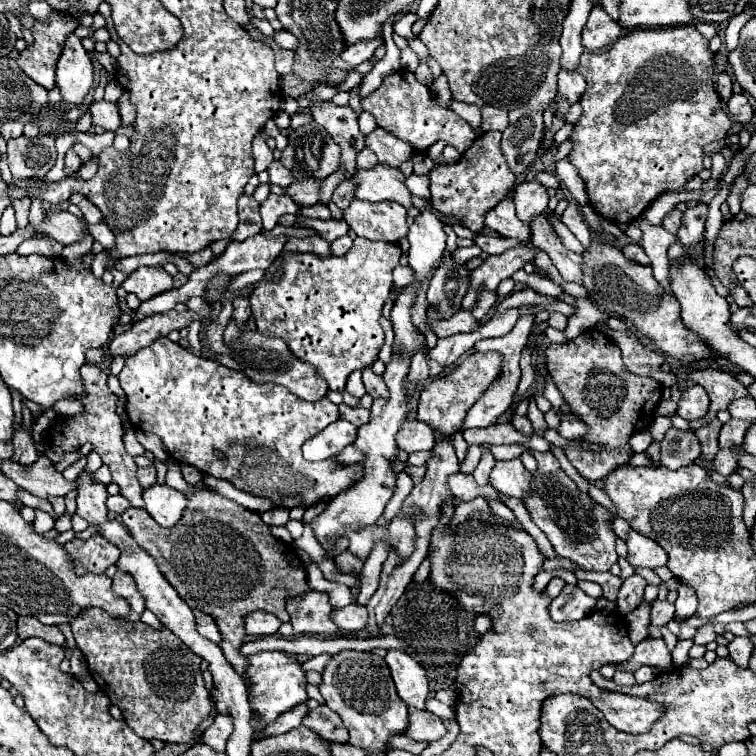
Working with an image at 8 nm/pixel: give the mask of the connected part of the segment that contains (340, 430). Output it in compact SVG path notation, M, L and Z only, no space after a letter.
M338 419L336 423L330 423L324 431L310 437L302 445L304 459L308 461L324 461L330 457L336 457L346 445L350 445L356 437L356 427L348 421Z

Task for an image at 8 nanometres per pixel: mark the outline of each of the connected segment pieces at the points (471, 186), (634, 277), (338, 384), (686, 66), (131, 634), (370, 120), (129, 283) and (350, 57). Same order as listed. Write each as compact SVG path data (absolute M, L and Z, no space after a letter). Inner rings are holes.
M490 131L478 137L468 151L462 153L460 161L454 165L438 165L428 173L432 205L444 215L464 217L464 227L480 233L484 227L484 211L496 207L516 183L516 175L508 167L504 153L500 151L500 133Z
M592 243L592 247L586 249L582 257L584 287L604 313L608 313L610 317L620 317L626 323L634 325L644 337L652 339L662 353L672 355L682 363L714 357L714 351L708 345L704 345L696 333L682 325L678 301L670 295L664 295L664 289L652 275L652 267L632 263L624 259L620 249L604 243Z
M356 237L350 251L342 257L320 259L314 253L282 253L252 291L252 315L258 333L284 339L300 361L312 365L316 373L324 377L330 391L344 391L344 383L352 371L364 369L378 359L378 351L384 343L384 331L378 319L382 315L382 305L392 291L392 269L398 265L400 255L402 249L398 245L368 241L364 237ZM278 267L282 267L282 275L274 279Z
M694 25L632 29L608 49L580 55L578 73L584 75L588 87L580 97L584 113L570 135L574 141L570 161L578 169L590 205L600 217L616 225L628 225L662 193L684 191L686 183L704 169L704 147L724 139L732 127L722 99L714 89L712 67L714 59L708 49L708 39L704 39Z
M98 607L82 611L70 627L98 689L110 697L112 705L120 707L134 733L168 743L192 743L196 739L200 723L212 711L212 701L202 681L202 659L176 635L168 629L156 631L142 621L124 625Z
M366 111L361 112L358 123L360 131L362 131L364 135L368 135L368 133L371 133L377 127L374 117Z
M138 267L124 283L122 287L128 293L134 293L140 301L146 301L162 291L168 291L174 287L172 275L168 275L162 267Z
M372 39L372 41L360 41L352 47L346 47L342 51L342 59L348 63L348 65L360 65L362 61L368 61L372 55L374 55L374 49L382 45L382 39Z

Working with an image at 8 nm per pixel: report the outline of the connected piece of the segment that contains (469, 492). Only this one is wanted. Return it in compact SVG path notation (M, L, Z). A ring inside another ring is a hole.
M460 471L456 475L452 475L448 485L450 485L454 497L460 499L460 501L472 501L478 495L482 495L486 499L492 499L492 501L502 501L502 497L496 493L494 487L490 487L490 483L488 485L478 485L472 475L464 475Z

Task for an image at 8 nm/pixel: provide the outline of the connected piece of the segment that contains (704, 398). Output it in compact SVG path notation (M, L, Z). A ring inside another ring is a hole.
M694 385L682 391L682 399L678 401L678 415L684 419L700 419L706 415L708 411L708 395L704 391L704 387Z

